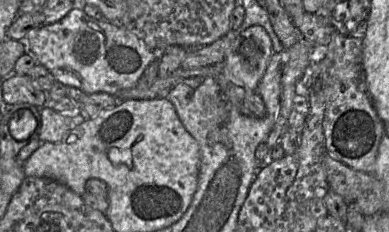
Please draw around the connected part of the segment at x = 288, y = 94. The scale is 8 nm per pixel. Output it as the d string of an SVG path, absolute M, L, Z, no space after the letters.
M301 38L288 50L281 52L283 74L281 81L281 109L265 144L272 149L280 142L284 132L288 129L288 117L293 107L293 99L296 94L296 86L310 65L310 54L314 47Z

